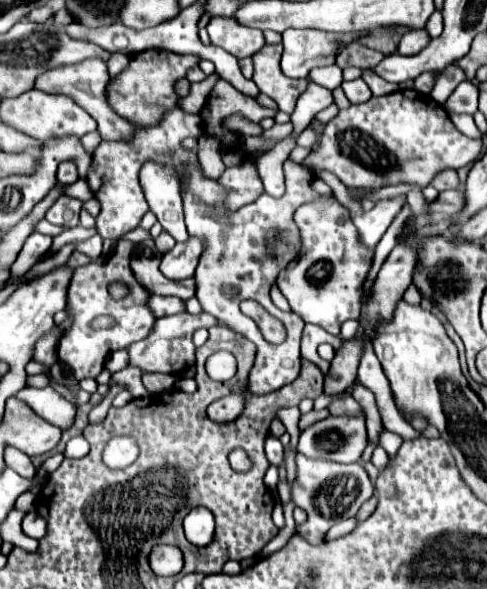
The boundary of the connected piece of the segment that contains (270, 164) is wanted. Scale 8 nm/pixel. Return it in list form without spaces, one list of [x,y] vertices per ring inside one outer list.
[[[290,137],[288,141],[280,143],[280,147],[274,147],[270,153],[264,153],[254,161],[254,167],[264,183],[264,191],[272,197],[280,197],[284,193],[282,163],[294,147],[296,147],[296,143],[292,143],[292,137]]]

